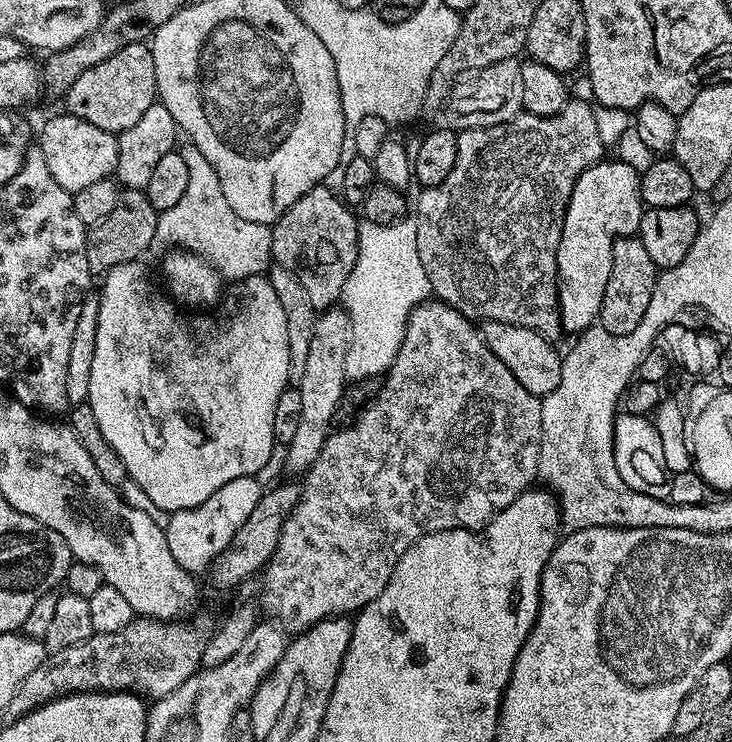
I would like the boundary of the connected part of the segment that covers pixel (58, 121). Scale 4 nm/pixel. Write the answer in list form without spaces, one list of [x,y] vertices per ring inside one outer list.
[[[71,114],[52,116],[38,132],[38,147],[42,150],[42,158],[46,158],[46,166],[54,182],[62,186],[62,190],[75,194],[85,186],[94,182],[109,179],[115,173],[118,160],[118,139],[113,133],[98,130],[98,126],[90,126],[82,118]]]

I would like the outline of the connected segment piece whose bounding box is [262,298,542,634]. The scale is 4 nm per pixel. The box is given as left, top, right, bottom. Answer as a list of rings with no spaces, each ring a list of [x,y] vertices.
[[[429,298],[424,303],[419,304],[410,314],[408,325],[404,331],[404,341],[398,350],[396,360],[392,363],[392,367],[388,369],[383,377],[384,385],[380,388],[380,393],[372,400],[372,405],[353,422],[349,428],[337,427],[335,431],[329,435],[327,442],[322,446],[322,454],[318,454],[318,458],[314,462],[314,466],[308,469],[302,480],[300,490],[300,501],[292,508],[292,513],[286,518],[286,522],[282,526],[282,534],[278,538],[278,546],[274,550],[271,560],[268,561],[263,569],[264,576],[264,600],[262,596],[262,608],[269,612],[269,617],[275,618],[285,629],[291,630],[293,633],[299,634],[305,632],[306,629],[321,624],[324,620],[333,618],[344,618],[349,614],[355,614],[360,609],[366,607],[370,602],[374,602],[374,598],[378,598],[378,594],[382,594],[382,590],[386,590],[386,582],[390,582],[390,574],[394,574],[394,566],[398,566],[398,558],[402,558],[402,554],[406,554],[406,550],[410,550],[410,546],[414,546],[414,542],[421,540],[426,534],[434,534],[442,530],[450,530],[451,528],[467,528],[469,530],[479,529],[481,526],[487,525],[488,521],[500,513],[506,506],[510,506],[510,502],[514,502],[526,491],[533,487],[532,479],[535,481],[538,476],[538,458],[540,457],[540,443],[542,442],[542,406],[540,405],[541,397],[530,394],[530,390],[526,390],[526,386],[522,386],[518,382],[518,378],[514,378],[514,374],[510,374],[510,370],[506,370],[506,366],[494,355],[490,349],[484,345],[484,333],[469,317],[462,315],[458,310],[454,310],[444,301],[435,298]]]

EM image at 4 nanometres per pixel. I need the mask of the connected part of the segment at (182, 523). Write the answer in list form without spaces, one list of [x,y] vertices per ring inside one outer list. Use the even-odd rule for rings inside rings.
[[[243,476],[228,480],[226,486],[218,486],[206,502],[202,502],[193,508],[178,510],[168,517],[167,527],[164,528],[164,537],[170,546],[170,554],[188,572],[199,574],[200,571],[211,569],[213,560],[230,546],[234,534],[250,518],[254,506],[260,501],[262,495],[262,485],[257,482],[255,476]]]

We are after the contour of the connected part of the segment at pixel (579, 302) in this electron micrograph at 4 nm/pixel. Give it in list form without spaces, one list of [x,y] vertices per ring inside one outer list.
[[[617,158],[592,164],[574,182],[562,222],[556,251],[556,278],[560,290],[560,322],[565,333],[579,334],[597,323],[602,294],[614,262],[612,247],[621,234],[636,234],[646,205],[640,199],[640,173]]]

